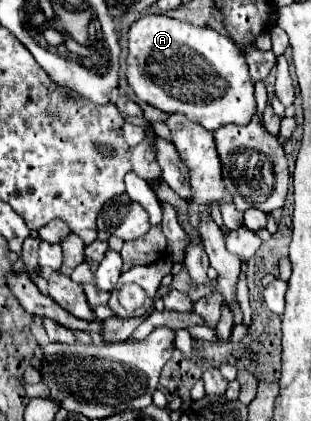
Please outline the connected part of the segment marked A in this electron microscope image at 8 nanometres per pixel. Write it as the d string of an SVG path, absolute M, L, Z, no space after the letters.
M144 16L136 20L128 32L126 76L138 100L152 104L166 114L184 114L210 132L226 124L246 126L256 114L254 82L248 74L244 52L232 42L232 38L222 36L212 28L196 28L188 22L168 16Z

